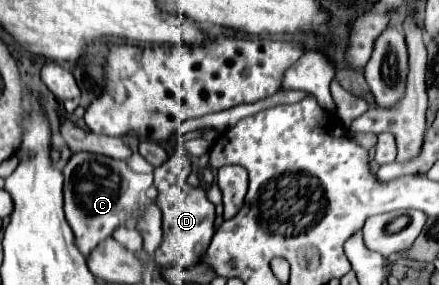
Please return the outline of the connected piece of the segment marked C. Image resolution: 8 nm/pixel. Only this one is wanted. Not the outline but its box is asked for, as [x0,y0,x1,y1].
[62,153,152,255]

